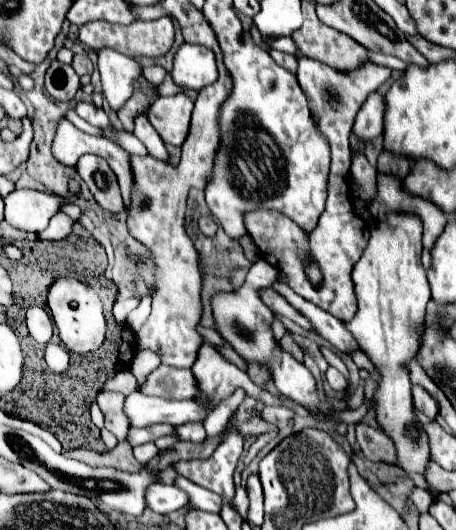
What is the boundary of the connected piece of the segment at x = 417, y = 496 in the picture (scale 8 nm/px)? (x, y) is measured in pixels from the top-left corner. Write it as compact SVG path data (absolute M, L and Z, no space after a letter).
M413 489L411 491L411 501L415 503L415 507L419 509L419 513L427 513L429 511L429 507L433 505L433 495L429 493L429 491L425 491L425 489Z

